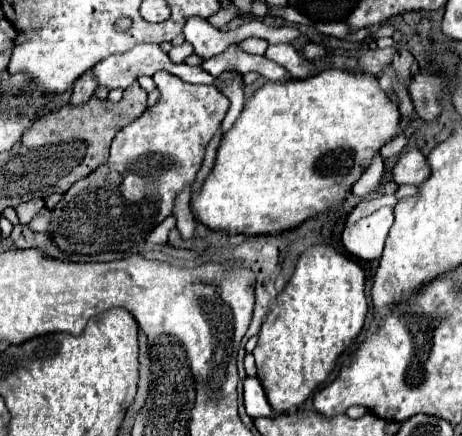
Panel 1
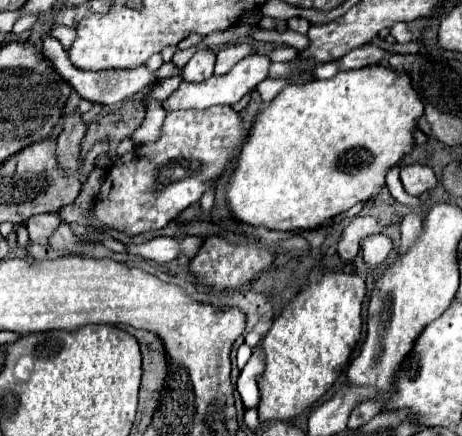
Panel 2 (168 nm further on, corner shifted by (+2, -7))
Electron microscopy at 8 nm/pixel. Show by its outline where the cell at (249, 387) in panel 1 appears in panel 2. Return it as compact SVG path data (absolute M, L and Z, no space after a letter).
M256 348L252 358L248 360L248 364L242 368L238 384L236 384L246 408L258 408L258 404L260 404L260 390L256 384L256 378L260 372L262 372L262 354Z

